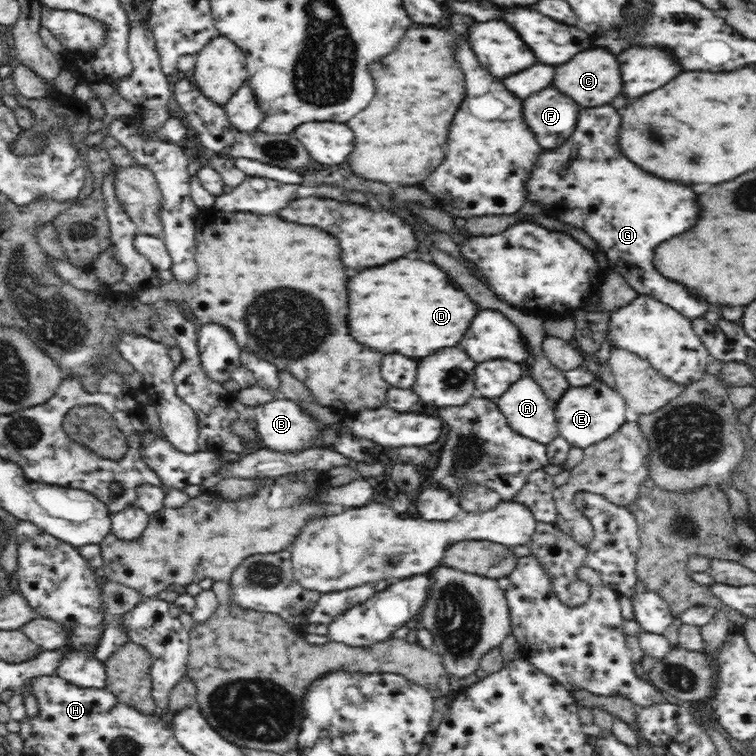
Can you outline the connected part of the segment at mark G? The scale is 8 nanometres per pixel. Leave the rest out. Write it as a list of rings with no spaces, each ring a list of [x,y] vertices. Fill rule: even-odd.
[[[610,106],[582,108],[578,114],[575,130],[570,136],[562,144],[546,149],[536,156],[536,162],[532,164],[532,168],[528,170],[522,182],[525,193],[524,203],[530,201],[540,206],[542,213],[546,213],[552,220],[572,228],[580,228],[584,234],[588,234],[596,242],[596,248],[606,254],[607,271],[618,273],[637,295],[649,296],[663,302],[688,320],[700,318],[712,307],[694,300],[682,286],[670,283],[652,265],[652,250],[660,242],[682,234],[686,228],[690,228],[690,224],[694,224],[698,214],[698,208],[694,204],[694,192],[680,184],[662,182],[646,172],[640,172],[640,168],[630,164],[624,155],[618,152],[618,144],[616,144],[618,124],[620,124],[620,116]]]

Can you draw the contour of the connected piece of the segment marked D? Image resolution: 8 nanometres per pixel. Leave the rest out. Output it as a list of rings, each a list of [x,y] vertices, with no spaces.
[[[398,258],[398,260],[386,262],[384,266],[362,270],[356,276],[348,278],[346,290],[348,290],[346,326],[350,330],[350,336],[360,346],[372,348],[380,354],[402,354],[412,360],[430,356],[440,348],[456,346],[476,312],[476,306],[466,298],[462,290],[448,286],[444,274],[440,274],[432,264],[422,264],[418,260]]]

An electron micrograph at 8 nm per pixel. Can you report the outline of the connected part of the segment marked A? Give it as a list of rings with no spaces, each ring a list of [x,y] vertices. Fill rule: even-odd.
[[[520,377],[515,380],[500,398],[494,399],[494,402],[500,409],[500,413],[506,417],[510,428],[514,429],[519,435],[546,445],[559,435],[556,417],[554,417],[556,401],[550,400],[533,378]]]

